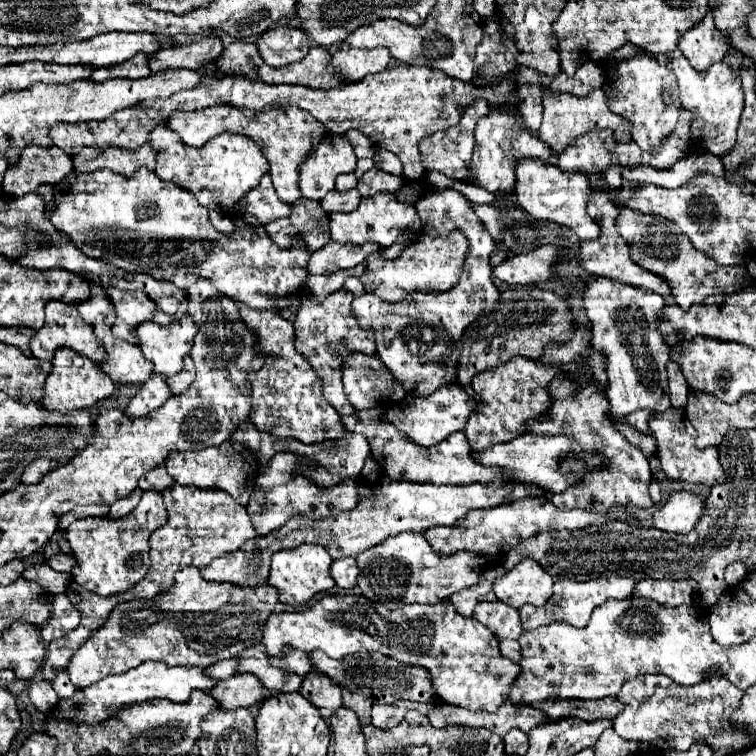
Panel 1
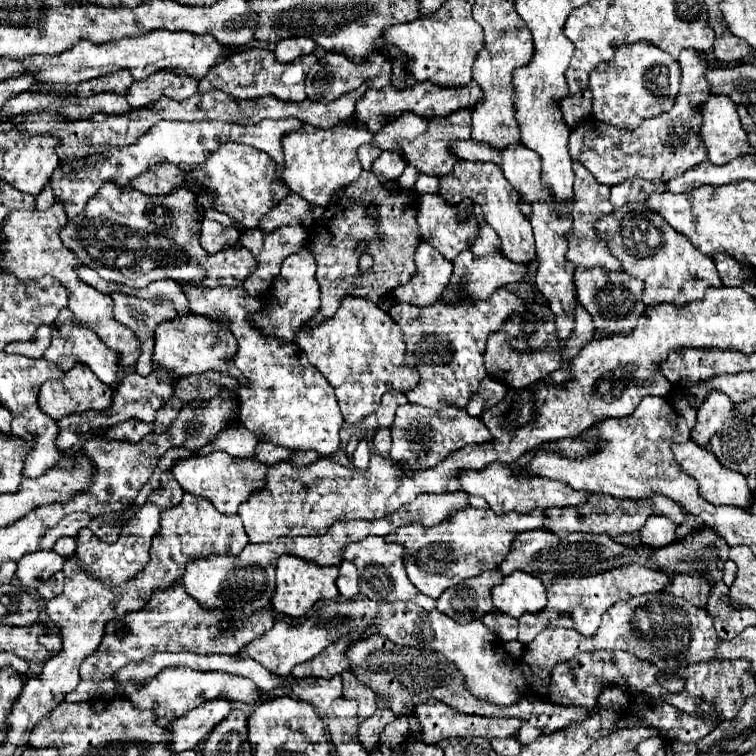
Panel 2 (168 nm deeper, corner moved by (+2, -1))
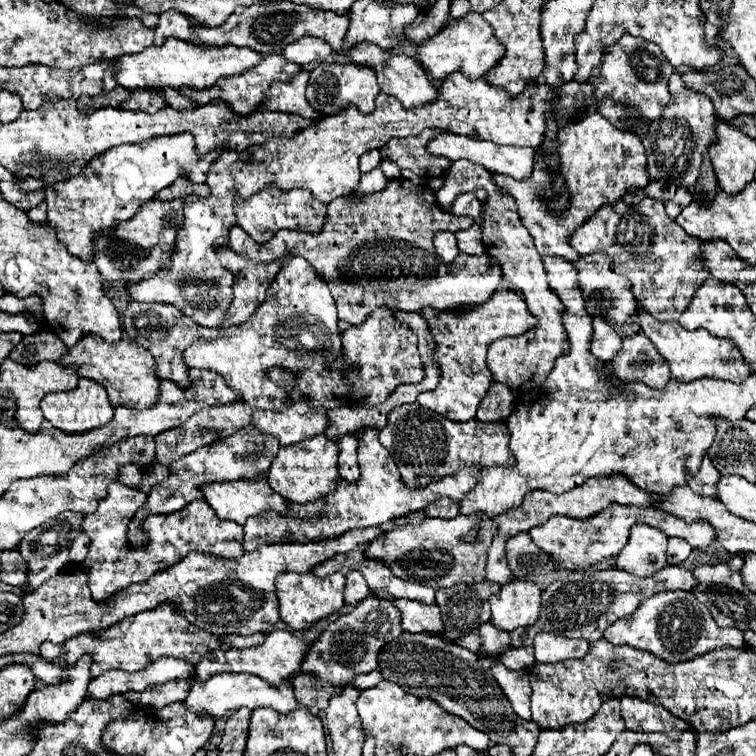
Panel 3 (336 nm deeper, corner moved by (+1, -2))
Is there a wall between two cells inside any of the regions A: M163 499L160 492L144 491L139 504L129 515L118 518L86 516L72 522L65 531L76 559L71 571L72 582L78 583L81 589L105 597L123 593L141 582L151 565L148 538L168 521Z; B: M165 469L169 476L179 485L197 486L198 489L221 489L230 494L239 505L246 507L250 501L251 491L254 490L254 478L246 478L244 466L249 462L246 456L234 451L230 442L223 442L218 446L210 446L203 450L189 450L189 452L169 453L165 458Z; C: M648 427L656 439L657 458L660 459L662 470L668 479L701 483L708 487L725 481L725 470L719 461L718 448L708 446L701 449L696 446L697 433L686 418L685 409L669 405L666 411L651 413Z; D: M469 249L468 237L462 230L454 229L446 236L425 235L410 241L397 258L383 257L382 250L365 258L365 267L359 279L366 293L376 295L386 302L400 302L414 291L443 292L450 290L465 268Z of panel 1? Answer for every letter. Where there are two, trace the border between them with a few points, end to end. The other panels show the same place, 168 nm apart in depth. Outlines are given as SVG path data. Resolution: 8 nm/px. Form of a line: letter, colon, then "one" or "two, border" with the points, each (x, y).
A: one
B: one
C: one
D: one

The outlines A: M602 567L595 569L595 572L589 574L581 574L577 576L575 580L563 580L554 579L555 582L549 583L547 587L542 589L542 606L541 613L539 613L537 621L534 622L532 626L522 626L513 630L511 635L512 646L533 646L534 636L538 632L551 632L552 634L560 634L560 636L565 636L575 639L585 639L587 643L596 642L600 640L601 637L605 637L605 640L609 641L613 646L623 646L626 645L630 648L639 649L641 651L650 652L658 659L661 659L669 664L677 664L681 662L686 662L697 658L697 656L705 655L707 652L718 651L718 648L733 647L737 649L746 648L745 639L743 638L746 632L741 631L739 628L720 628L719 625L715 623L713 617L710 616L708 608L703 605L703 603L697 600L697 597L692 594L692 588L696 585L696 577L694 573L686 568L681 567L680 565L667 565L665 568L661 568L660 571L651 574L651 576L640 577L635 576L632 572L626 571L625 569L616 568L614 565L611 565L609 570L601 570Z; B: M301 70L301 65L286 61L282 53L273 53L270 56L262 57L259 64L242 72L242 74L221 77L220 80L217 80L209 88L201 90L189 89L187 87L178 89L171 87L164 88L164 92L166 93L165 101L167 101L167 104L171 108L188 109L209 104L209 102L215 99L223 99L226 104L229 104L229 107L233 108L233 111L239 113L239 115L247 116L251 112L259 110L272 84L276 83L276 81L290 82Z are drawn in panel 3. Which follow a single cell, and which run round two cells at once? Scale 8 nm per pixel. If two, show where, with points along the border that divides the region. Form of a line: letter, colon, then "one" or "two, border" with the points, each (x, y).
A: two, border (691, 591), (666, 590), (649, 596), (634, 611), (615, 619), (604, 630), (604, 636)
B: two, border (178, 88), (178, 91), (188, 97), (196, 106)

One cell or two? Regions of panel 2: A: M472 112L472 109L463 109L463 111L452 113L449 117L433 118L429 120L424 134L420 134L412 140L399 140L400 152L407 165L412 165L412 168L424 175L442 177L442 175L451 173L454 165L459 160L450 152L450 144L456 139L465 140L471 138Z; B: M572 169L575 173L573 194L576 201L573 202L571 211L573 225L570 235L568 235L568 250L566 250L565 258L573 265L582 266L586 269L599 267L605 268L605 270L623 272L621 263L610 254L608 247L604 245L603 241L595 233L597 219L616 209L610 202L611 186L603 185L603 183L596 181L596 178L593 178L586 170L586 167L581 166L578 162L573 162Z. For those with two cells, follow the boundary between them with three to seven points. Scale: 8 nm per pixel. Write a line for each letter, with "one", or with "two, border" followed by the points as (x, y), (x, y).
A: one
B: one

